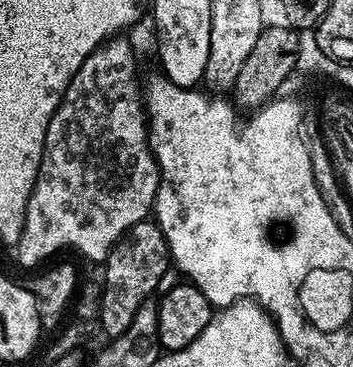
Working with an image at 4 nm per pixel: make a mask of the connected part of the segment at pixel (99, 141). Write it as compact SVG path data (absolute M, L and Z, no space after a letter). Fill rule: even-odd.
M122 38L99 44L83 62L52 114L42 165L26 207L26 225L16 245L18 260L26 268L49 261L49 256L61 248L75 248L90 260L105 261L126 232L151 215L160 173L148 139L148 113L140 84L138 88L134 48L128 41L118 39Z

